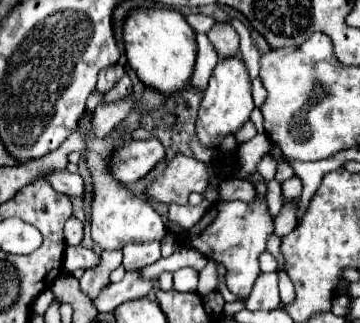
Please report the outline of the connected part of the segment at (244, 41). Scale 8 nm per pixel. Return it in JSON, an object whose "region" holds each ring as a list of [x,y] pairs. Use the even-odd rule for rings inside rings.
{"region":[[[217,19],[217,23],[229,23],[239,33],[239,37],[241,37],[241,61],[245,63],[249,77],[255,79],[257,73],[259,73],[259,57],[261,55],[259,55],[257,47],[251,41],[249,29],[241,21],[237,21],[237,19]]]}

